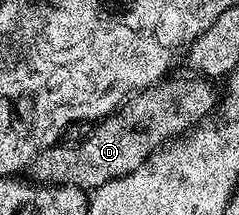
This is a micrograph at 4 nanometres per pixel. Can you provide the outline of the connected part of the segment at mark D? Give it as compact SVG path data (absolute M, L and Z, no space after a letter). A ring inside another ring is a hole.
M200 75L188 76L170 76L133 94L115 112L96 122L91 135L82 142L58 143L39 151L29 164L28 176L38 185L70 185L92 191L111 179L135 171L135 167L142 165L161 146L185 136L216 110L219 93L213 90L214 82Z

